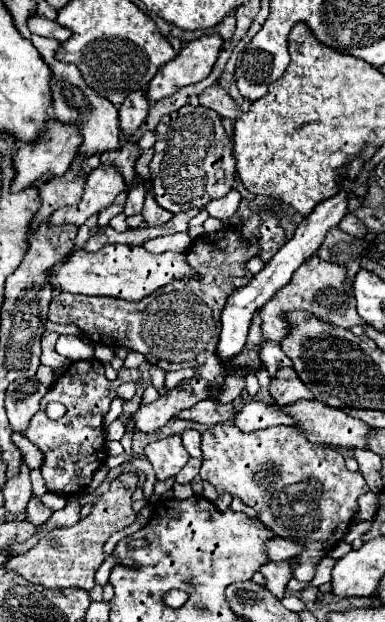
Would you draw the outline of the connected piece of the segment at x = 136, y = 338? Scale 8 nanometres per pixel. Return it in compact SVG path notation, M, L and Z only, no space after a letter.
M225 228L193 240L187 252L187 262L197 270L201 276L199 280L187 278L171 282L139 302L71 296L61 292L51 300L47 316L55 324L75 324L83 336L95 344L137 350L149 364L155 366L191 364L197 376L219 384L225 376L225 366L215 356L221 332L219 318L231 292L253 278L253 274L245 268L245 262L255 256L255 246L247 248L247 244L239 244L239 228Z

